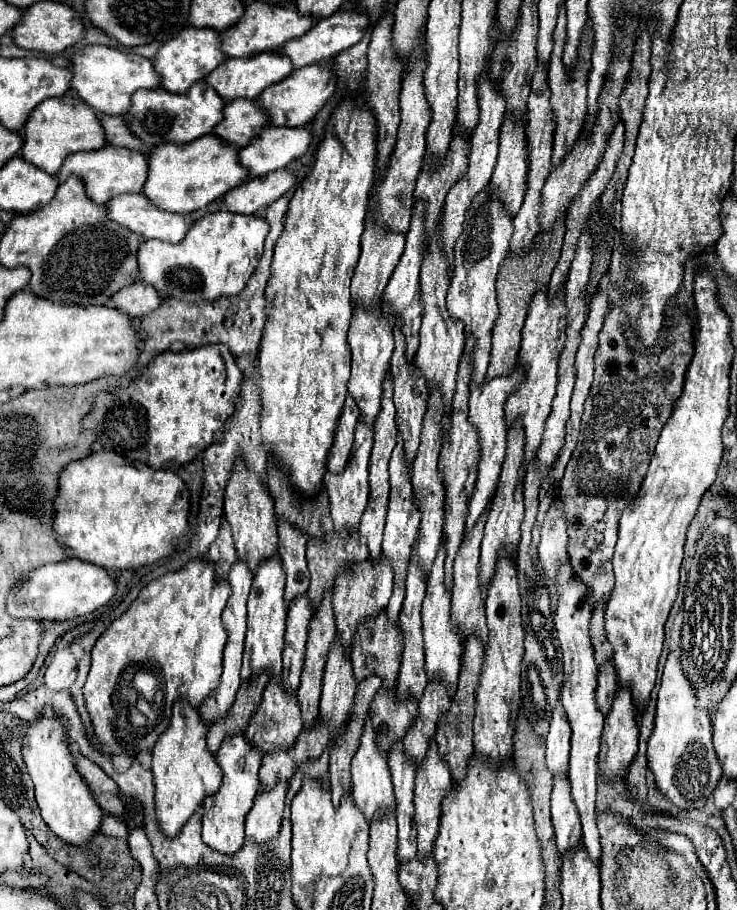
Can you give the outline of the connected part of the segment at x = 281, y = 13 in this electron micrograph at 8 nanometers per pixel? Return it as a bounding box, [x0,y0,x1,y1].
[219,1,313,57]

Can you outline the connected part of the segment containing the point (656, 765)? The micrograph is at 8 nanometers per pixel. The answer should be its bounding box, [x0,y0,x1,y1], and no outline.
[647,647,721,809]

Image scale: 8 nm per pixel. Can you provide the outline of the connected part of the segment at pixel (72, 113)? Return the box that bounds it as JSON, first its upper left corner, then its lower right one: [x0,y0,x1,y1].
[21,97,105,175]

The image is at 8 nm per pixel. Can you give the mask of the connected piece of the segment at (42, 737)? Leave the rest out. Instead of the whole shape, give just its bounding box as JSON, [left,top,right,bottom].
[21,713,103,847]

